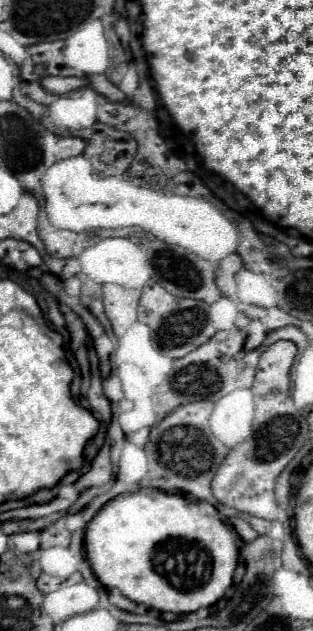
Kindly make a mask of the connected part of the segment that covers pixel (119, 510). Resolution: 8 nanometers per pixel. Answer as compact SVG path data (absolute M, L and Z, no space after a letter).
M142 488L132 494L120 494L116 498L112 498L110 502L106 502L100 512L88 522L86 526L86 534L84 534L84 548L86 548L86 560L92 568L92 572L96 574L98 582L112 590L120 590L122 596L126 596L128 600L136 602L136 604L144 604L148 608L154 608L154 610L160 610L160 612L174 612L174 614L180 614L180 612L196 612L198 608L206 608L206 606L212 606L216 604L224 592L232 586L232 576L234 576L234 570L238 566L238 546L236 546L236 540L234 540L234 530L224 524L218 516L208 516L208 503L195 500L191 496L184 492L164 493L159 489Z

